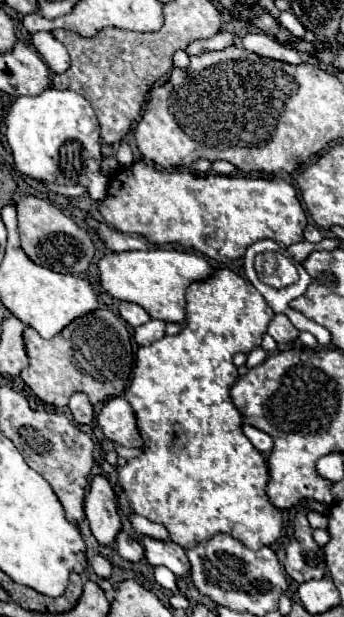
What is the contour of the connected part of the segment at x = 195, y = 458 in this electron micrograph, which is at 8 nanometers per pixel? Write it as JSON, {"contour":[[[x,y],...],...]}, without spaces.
{"contour":[[[214,268],[214,272],[206,280],[196,280],[194,284],[190,284],[186,288],[186,320],[182,322],[182,330],[178,334],[174,334],[174,336],[164,336],[162,340],[156,340],[150,346],[140,346],[138,352],[136,352],[134,376],[132,376],[130,388],[126,388],[122,392],[122,398],[128,402],[128,396],[130,396],[130,406],[132,406],[132,410],[136,414],[136,426],[138,426],[138,432],[140,432],[140,436],[144,440],[144,446],[140,448],[142,450],[140,456],[130,458],[126,462],[126,466],[116,468],[118,482],[120,482],[120,486],[124,488],[124,492],[128,496],[128,502],[130,502],[132,512],[148,518],[150,522],[160,522],[168,530],[170,540],[174,540],[174,544],[178,544],[182,548],[194,548],[200,542],[210,540],[210,536],[228,534],[228,536],[234,536],[244,546],[248,546],[250,550],[256,552],[256,550],[260,550],[264,546],[272,546],[280,538],[280,534],[282,534],[282,528],[284,528],[282,514],[280,514],[278,508],[274,508],[274,504],[270,504],[270,498],[266,496],[266,484],[270,480],[268,464],[266,464],[264,456],[254,448],[254,444],[250,444],[250,440],[246,440],[246,436],[242,432],[242,414],[238,412],[238,408],[234,406],[234,402],[230,398],[230,388],[240,378],[238,376],[238,370],[236,370],[236,366],[232,362],[234,354],[236,352],[250,352],[252,348],[260,346],[262,336],[266,334],[266,328],[268,328],[272,316],[274,316],[274,312],[266,304],[264,296],[248,280],[240,278],[238,274],[234,274],[228,268]]]}

